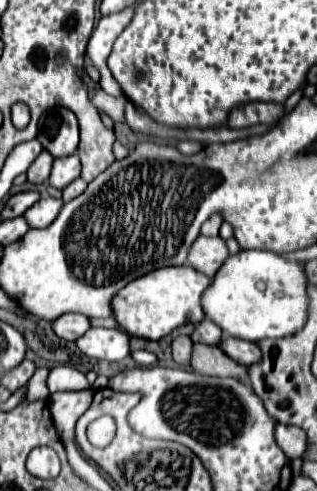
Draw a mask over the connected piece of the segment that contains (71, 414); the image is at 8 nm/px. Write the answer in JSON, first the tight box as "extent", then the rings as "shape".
{"extent":[49,392,93,440],"shape":[[[55,392],[49,396],[49,408],[61,440],[75,440],[75,422],[91,406],[93,392]]]}

